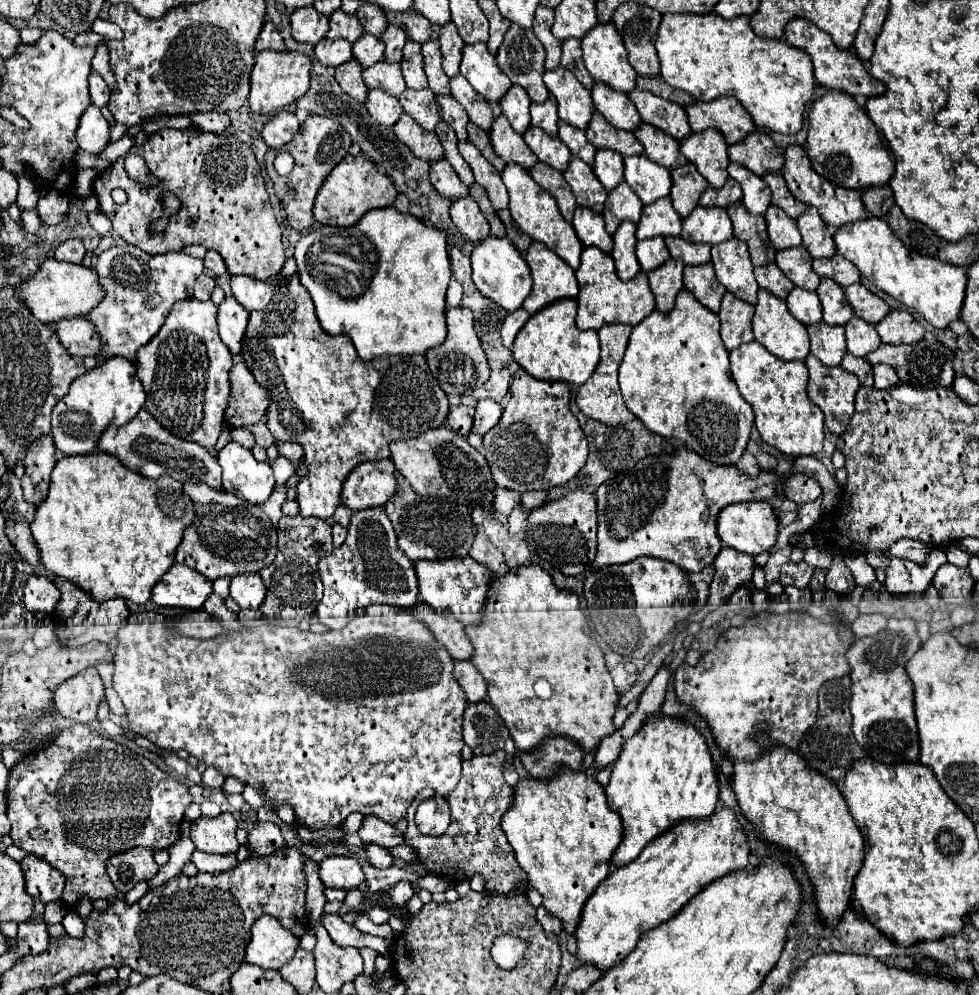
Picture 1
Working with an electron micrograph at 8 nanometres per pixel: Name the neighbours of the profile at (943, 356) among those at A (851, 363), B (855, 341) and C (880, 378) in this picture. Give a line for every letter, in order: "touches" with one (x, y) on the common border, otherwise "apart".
A: touches (867, 362)
B: touches (873, 351)
C: touches (891, 367)

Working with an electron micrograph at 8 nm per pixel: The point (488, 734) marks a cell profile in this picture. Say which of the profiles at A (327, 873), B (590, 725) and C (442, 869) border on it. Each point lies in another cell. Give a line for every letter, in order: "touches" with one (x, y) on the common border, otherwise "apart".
A: apart
B: touches (499, 717)
C: touches (489, 753)

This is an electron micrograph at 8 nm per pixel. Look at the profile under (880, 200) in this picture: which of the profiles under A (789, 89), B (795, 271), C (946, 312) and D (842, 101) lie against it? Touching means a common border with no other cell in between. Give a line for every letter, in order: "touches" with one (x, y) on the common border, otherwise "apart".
A: apart
B: apart
C: touches (877, 217)
D: touches (875, 185)

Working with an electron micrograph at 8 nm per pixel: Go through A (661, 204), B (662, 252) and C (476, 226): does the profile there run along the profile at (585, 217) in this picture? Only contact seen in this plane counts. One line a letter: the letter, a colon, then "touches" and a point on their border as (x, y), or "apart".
A: apart
B: apart
C: apart

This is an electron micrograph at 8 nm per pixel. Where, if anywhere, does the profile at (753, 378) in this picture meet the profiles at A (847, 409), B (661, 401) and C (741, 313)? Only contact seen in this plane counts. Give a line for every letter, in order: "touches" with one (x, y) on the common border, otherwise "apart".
A: touches (811, 399)
B: touches (739, 390)
C: touches (741, 344)

